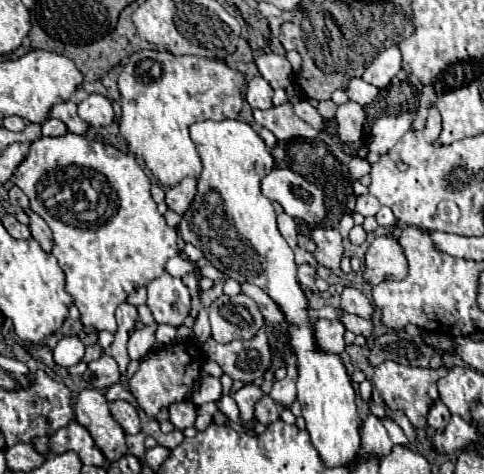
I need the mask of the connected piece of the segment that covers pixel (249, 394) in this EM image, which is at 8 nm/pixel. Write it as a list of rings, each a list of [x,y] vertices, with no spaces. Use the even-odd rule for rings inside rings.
[[[253,384],[243,386],[241,390],[237,390],[233,394],[233,400],[237,402],[237,408],[239,408],[239,416],[241,416],[241,420],[245,424],[253,420],[253,406],[259,402],[261,396],[263,396],[261,388],[259,386],[253,386]]]

